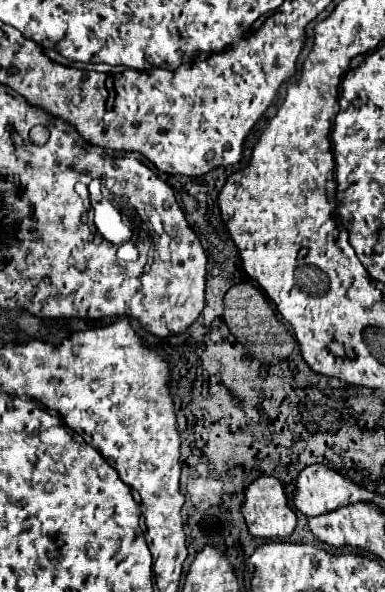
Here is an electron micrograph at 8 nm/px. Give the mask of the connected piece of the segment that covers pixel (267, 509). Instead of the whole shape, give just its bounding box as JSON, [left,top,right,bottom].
[242,477,296,539]

